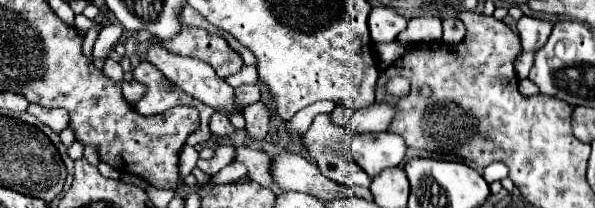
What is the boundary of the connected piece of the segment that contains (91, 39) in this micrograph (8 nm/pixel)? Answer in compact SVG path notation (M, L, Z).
M92 28L90 29L90 32L86 32L86 36L84 38L83 52L86 52L86 56L88 56L88 60L90 60L90 62L92 62L91 61L92 50L99 33L100 30L98 30L98 28Z

